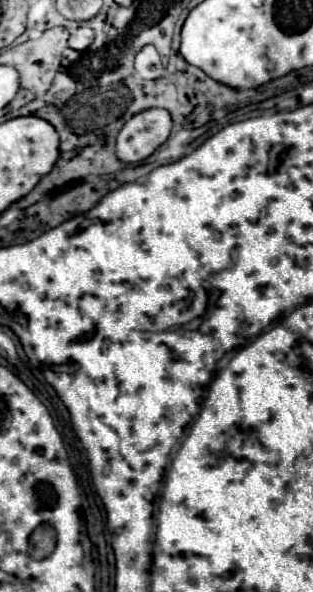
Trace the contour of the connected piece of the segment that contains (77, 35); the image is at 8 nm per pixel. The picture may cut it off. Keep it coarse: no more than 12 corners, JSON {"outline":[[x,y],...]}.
{"outline":[[90,27],[72,31],[68,45],[86,51],[94,41]]}

